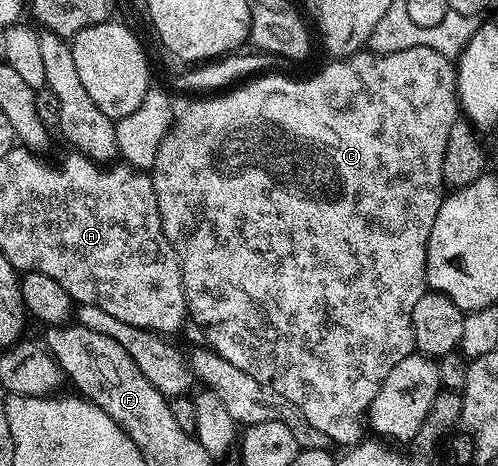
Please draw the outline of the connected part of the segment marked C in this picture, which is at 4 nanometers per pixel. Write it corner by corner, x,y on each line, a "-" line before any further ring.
421,45
421,46
419,46
419,47
409,47
409,48
408,48
408,49
406,49
406,50
405,50
405,51
393,51
393,52
392,52
392,53
376,53
376,52
374,52
374,51
360,51
360,52
357,52
357,53
354,53
354,55
352,55
352,56
351,56
351,57
345,57
345,58
344,58
344,59
343,59
343,60
339,60
339,61
335,61
335,62
334,62
334,63
333,63
333,67
332,67
332,68
327,68
327,71
326,71
326,72
324,72
324,71
322,71
322,70
318,70
318,72
316,72
316,73
315,73
315,74
314,74
314,75
311,75
311,76
313,76
313,77
311,77
311,78
309,78
309,79
308,79
308,81
294,81
294,79
293,79
293,78
291,78
291,77
267,77
267,76
268,76
268,75
259,75
259,76
256,76
256,77
255,77
255,78
254,78
254,79
247,79
247,80
244,80
244,81
243,81
243,82
242,82
242,83
239,83
239,84
236,84
236,85
235,85
235,86
234,86
234,87
231,87
231,88
228,88
228,89
227,89
227,90
226,90
226,91
223,91
223,92
220,92
220,93
219,93
219,94
218,94
218,95
203,95
203,96
200,96
200,97
199,97
199,98
198,98
198,99
191,99
191,100
195,100
195,101
191,101
191,102
189,102
189,103
188,103
188,105
187,105
187,106
185,106
185,107
184,107
184,109
183,109
183,110
181,110
181,108
180,108
180,109
179,109
179,110
178,110
178,112
176,112
176,113
175,113
175,114
174,114
174,121
173,121
173,122
172,122
172,124
171,124
171,128
170,128
170,129
169,129
169,130
168,130
168,131
167,131
167,133
166,133
166,134
165,134
165,135
164,135
164,137
163,137
163,138
162,138
162,139
161,139
161,141
160,141
160,146
159,146
159,147
157,147
157,151
156,151
156,159
155,159
155,163
154,163
154,165
153,165
153,166
151,166
151,168
150,168
150,170
149,170
149,176
150,176
150,179
151,179
151,182
152,182
152,183
153,183
153,191
154,191
154,192
155,192
155,194
156,194
156,195
157,195
157,211
158,211
158,212
159,212
159,214
160,214
160,215
161,215
161,227
162,227
162,228
163,228
163,230
164,230
164,231
165,231
165,239
169,239
169,243
170,243
170,244
171,244
171,246
172,246
172,247
173,247
173,251
174,251
174,252
175,252
175,254
176,254
176,255
177,255
177,259
178,259
178,260
179,260
179,266
180,266
180,267
181,267
181,275
182,275
182,276
183,276
183,289
184,289
184,290
185,290
185,301
186,301
186,305
187,305
187,313
188,313
188,314
189,314
189,317
190,317
190,320
191,320
191,321
192,321
192,319
193,319
193,320
195,320
195,321
196,321
196,323
197,323
197,324
199,324
199,325
200,325
200,327
201,327
201,328
203,328
203,333
204,333
204,335
205,335
205,336
207,336
207,341
206,341
206,344
207,344
207,345
208,345
208,346
210,346
210,348
212,348
212,349
214,349
214,350
215,350
215,352
217,352
217,353
219,353
219,354
221,354
221,356
223,356
223,358
225,358
225,360
226,360
226,361
228,361
228,362
229,362
229,363
233,363
233,367
241,367
241,371
245,371
245,375
249,375
249,376
250,376
250,377
252,377
252,378
253,378
253,379
257,379
257,383
258,383
258,384
259,384
259,385
266,385
266,386
267,386
267,388
269,388
269,389
271,389
271,390
272,390
272,391
274,391
274,393
276,393
276,394
277,394
277,395
281,395
281,396
282,396
282,397
284,397
284,398
285,398
285,399
289,399
289,403
293,403
293,404
294,404
294,405
295,405
295,406
297,406
297,408
299,408
299,410
300,410
300,411
301,411
301,415
305,415
305,419
309,419
309,423
313,423
313,427
317,427
317,431
325,431
325,435
329,435
329,436
330,436
330,437
331,437
331,440
332,440
332,442
334,442
334,444
335,444
335,445
336,445
336,446
338,446
338,445
343,445
343,446
342,446
342,447
350,447
350,446
352,446
352,445
357,445
357,444
359,444
359,442
360,442
360,441
362,441
362,440
364,440
364,437
365,437
365,433
363,433
363,425
364,425
364,429
365,429
365,422
366,422
366,421
367,421
367,420
368,420
368,417
369,417
369,410
370,410
370,407
371,407
371,404
372,404
372,403
373,403
373,399
377,399
377,391
381,391
381,383
385,383
385,375
389,375
389,371
393,371
393,367
397,367
397,363
401,363
401,359
405,359
405,358
406,358
406,357
408,357
408,356
409,356
409,355
410,355
410,354
411,354
411,353
413,353
413,352
416,352
416,348
415,348
415,340
414,340
414,339
413,339
413,307
417,307
417,299
421,299
421,295
422,295
422,294
423,294
423,293
425,293
425,292
428,292
428,289
429,289
429,286
428,286
428,283
427,283
427,240
428,240
428,239
429,239
429,235
430,235
430,234
431,234
431,232
432,232
432,231
433,231
433,219
437,219
437,211
438,211
438,210
439,210
439,208
440,208
440,207
441,207
441,203
442,203
442,202
443,202
443,199
444,199
444,196
445,196
445,186
444,186
444,184
443,184
443,160
444,160
444,159
445,159
445,147
446,147
446,146
447,146
447,144
448,144
448,143
449,143
449,131
453,131
453,127
454,127
454,126
455,126
455,123
456,123
456,121
458,121
458,120
460,120
460,117
461,117
461,106
460,106
460,104
459,104
459,90
458,90
458,88
457,88
457,69
456,69
456,66
455,66
455,65
454,65
454,64
453,64
453,61
452,61
452,58
449,58
449,57
446,57
446,56
445,56
445,55
441,55
441,54
440,54
440,53
438,53
438,52
437,52
437,51
433,51
433,50
432,50
432,49
430,49
430,48
429,48
429,47
425,47
425,46
424,46
424,45

